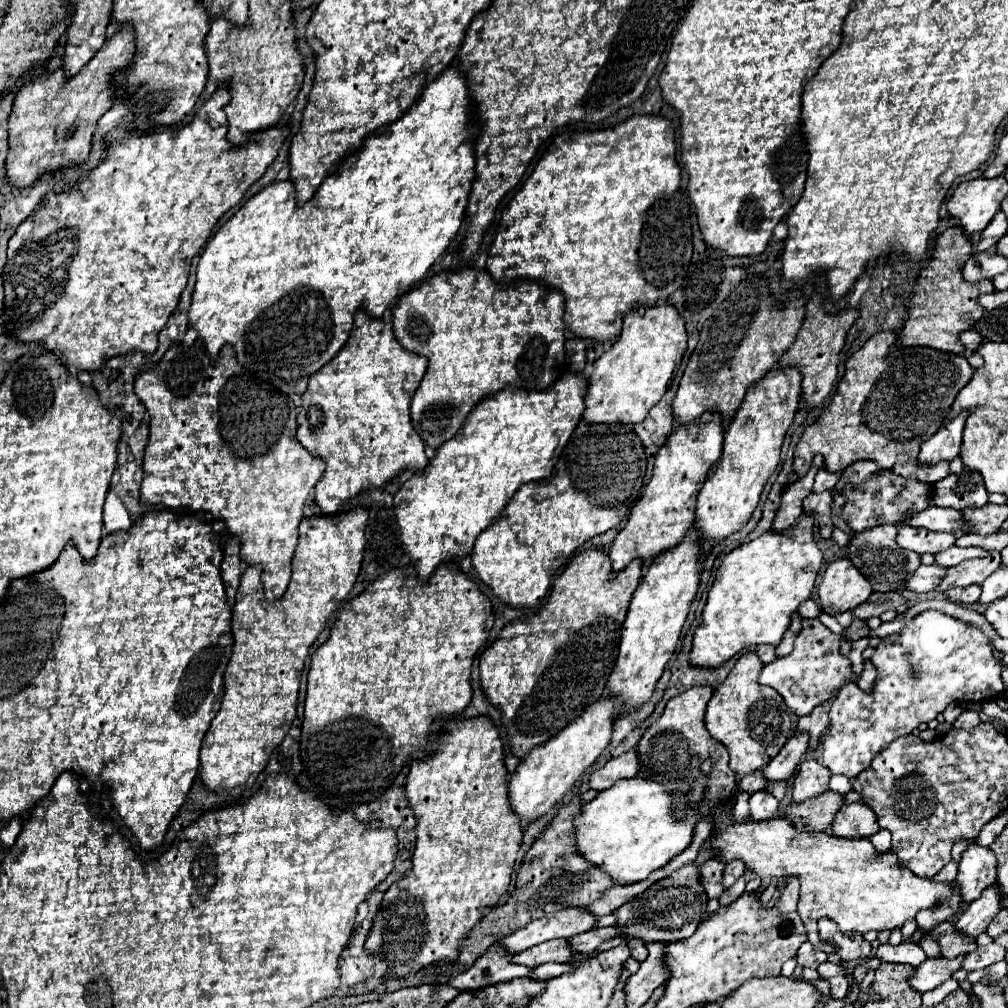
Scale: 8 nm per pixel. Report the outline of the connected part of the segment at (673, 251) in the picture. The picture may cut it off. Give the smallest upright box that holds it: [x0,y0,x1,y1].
[486,116,692,342]

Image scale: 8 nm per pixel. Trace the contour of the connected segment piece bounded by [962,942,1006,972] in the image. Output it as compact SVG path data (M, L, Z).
M996 942L988 944L988 946L980 946L980 948L976 948L974 952L966 954L962 968L968 970L968 972L972 972L972 970L980 970L980 968L988 968L990 964L1004 960L1004 954L1006 954L1004 948L998 946Z

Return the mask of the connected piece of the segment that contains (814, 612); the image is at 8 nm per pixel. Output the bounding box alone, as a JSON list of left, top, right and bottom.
[798,600,820,618]

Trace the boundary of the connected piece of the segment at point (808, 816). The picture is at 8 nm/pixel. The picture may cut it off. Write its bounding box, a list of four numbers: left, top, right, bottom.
[786,790,844,830]

